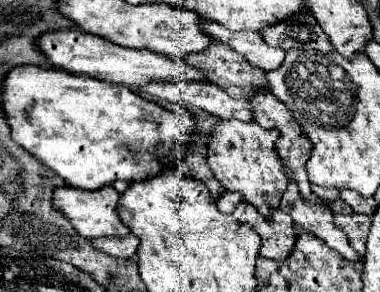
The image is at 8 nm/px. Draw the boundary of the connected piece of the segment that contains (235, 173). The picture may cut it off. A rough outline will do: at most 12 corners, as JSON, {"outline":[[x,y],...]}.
{"outline":[[217,121],[207,163],[265,217],[287,189],[277,129]]}

